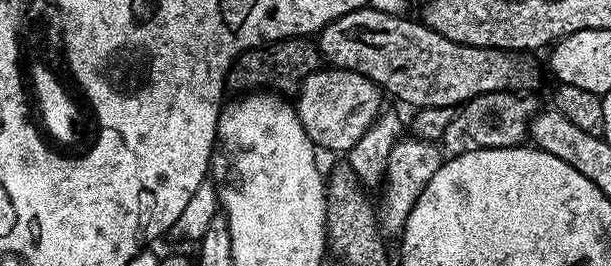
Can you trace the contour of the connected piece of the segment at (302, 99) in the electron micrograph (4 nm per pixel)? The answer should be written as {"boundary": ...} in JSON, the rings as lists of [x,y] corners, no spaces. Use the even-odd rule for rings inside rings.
{"boundary":[[[322,67],[316,73],[312,73],[308,79],[302,81],[296,93],[295,108],[299,119],[313,144],[321,151],[330,149],[333,153],[348,154],[349,149],[355,147],[355,143],[359,143],[359,139],[369,130],[373,120],[383,112],[383,105],[381,105],[382,89],[371,79],[346,69]]]}

